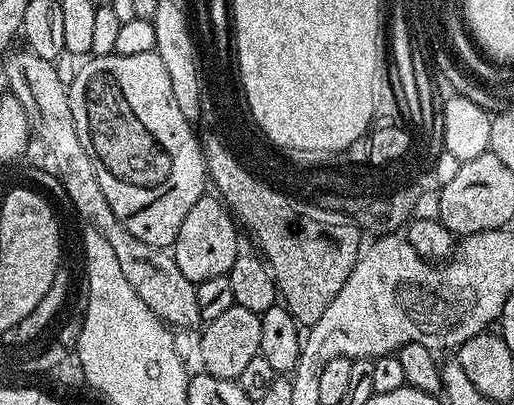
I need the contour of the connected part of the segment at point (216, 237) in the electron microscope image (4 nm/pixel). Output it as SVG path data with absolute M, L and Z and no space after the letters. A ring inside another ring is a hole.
M207 194L201 196L188 210L184 223L180 225L180 234L176 234L172 245L172 255L176 266L197 286L208 278L220 278L232 270L232 262L240 255L238 248L239 225L229 208L217 195Z

